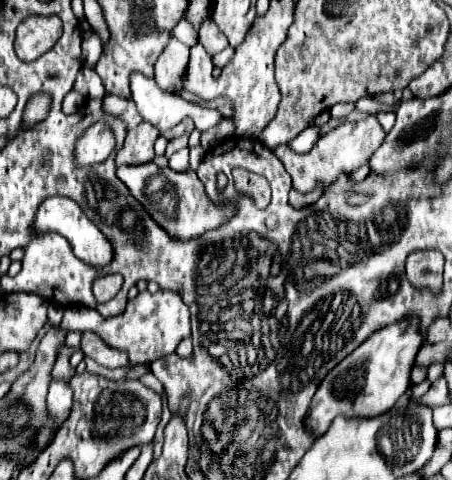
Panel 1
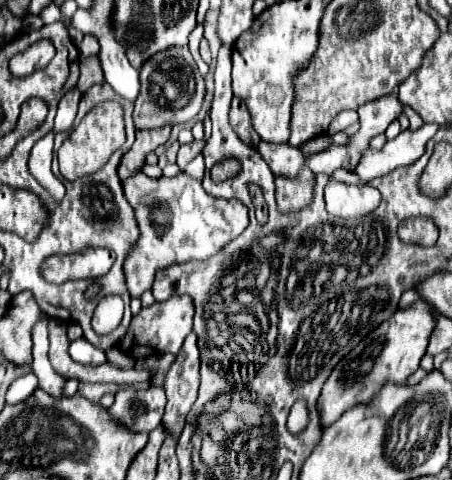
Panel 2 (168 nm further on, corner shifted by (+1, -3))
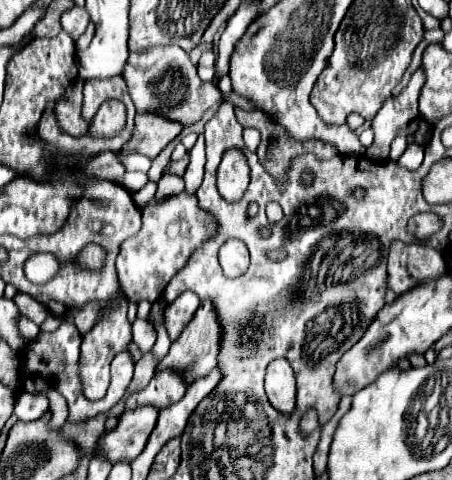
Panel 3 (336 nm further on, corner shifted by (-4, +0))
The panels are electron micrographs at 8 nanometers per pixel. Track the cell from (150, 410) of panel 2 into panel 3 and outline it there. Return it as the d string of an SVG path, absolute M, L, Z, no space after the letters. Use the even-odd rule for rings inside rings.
M161 371L153 375L151 383L145 389L131 393L125 399L125 409L129 411L129 409L135 409L137 405L151 405L161 411L167 405L177 403L183 395L185 395L183 379L173 371Z

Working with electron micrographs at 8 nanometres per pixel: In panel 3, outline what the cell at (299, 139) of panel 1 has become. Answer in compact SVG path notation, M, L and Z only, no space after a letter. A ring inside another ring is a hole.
M409 143L405 153L399 157L399 165L405 169L417 169L423 163L423 147L419 143Z

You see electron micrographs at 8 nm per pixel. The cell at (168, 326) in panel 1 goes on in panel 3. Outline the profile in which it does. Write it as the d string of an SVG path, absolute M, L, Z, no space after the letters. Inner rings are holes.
M187 291L181 293L171 305L163 309L163 327L167 329L171 341L177 341L179 333L187 327L199 305L201 305L199 297L193 291Z

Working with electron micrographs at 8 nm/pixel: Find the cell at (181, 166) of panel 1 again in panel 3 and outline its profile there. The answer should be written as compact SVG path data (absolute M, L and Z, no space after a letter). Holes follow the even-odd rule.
M149 181L133 196L134 203L142 209L154 197L156 190L157 183Z

